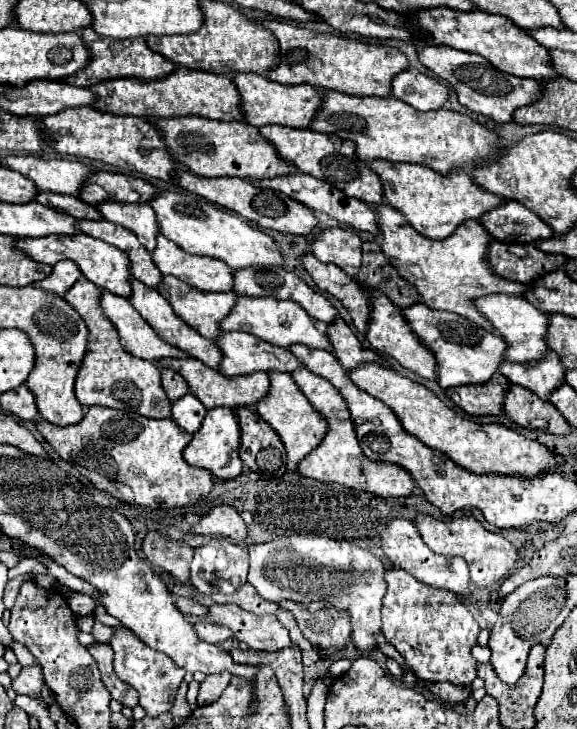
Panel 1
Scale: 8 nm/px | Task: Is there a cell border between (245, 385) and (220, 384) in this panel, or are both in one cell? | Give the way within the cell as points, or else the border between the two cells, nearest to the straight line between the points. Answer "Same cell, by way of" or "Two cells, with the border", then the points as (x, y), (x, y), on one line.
Same cell, by way of (232, 383)

